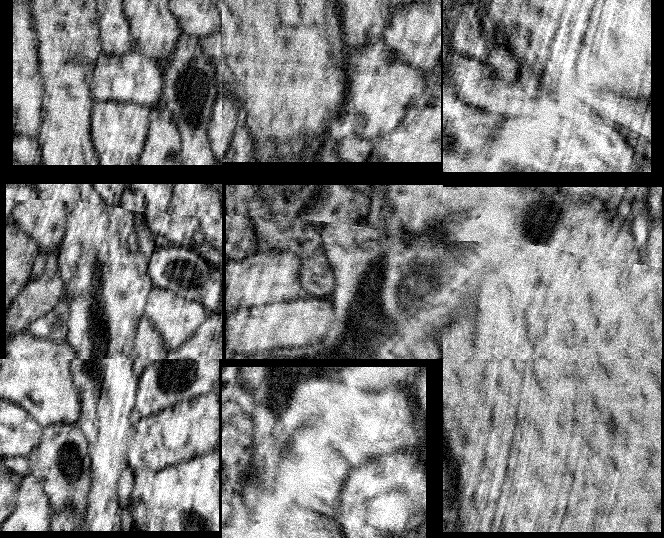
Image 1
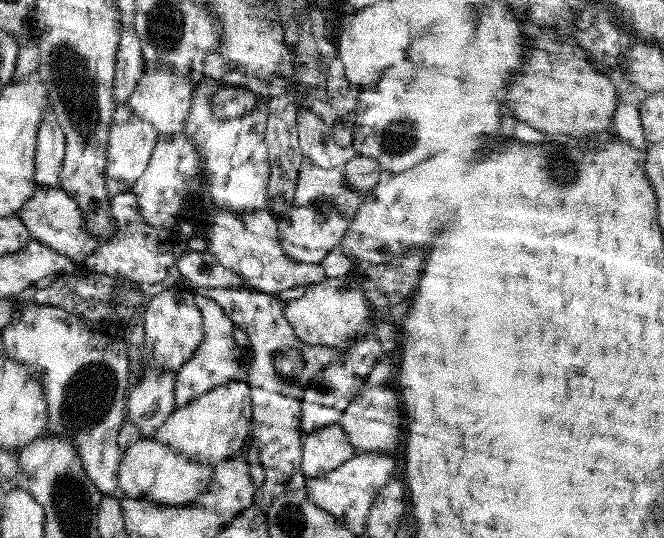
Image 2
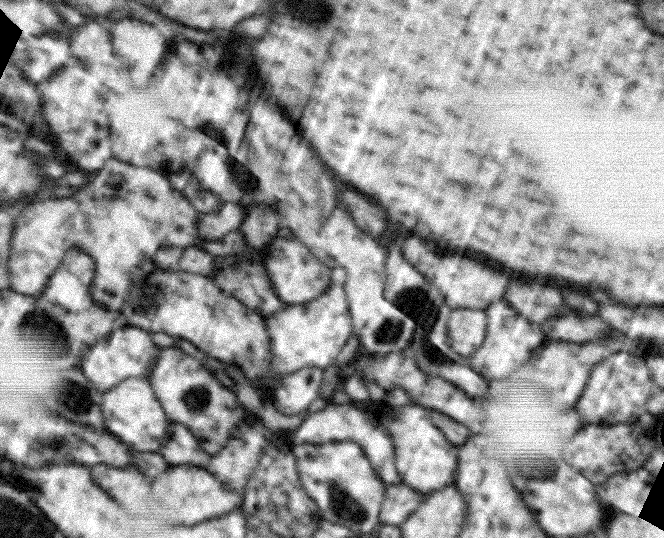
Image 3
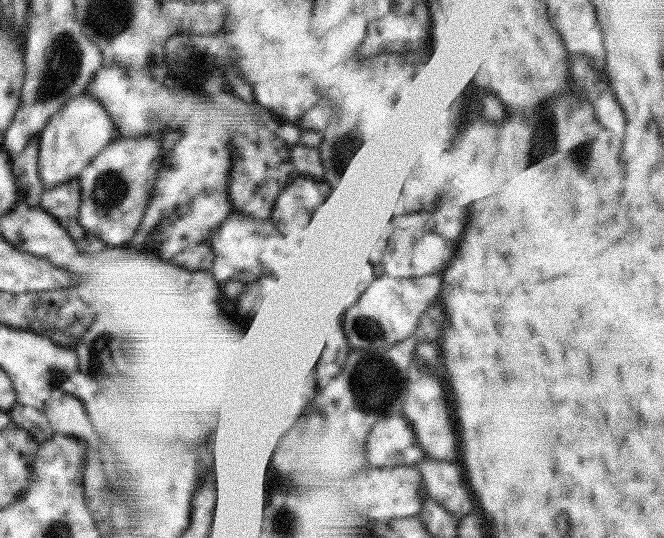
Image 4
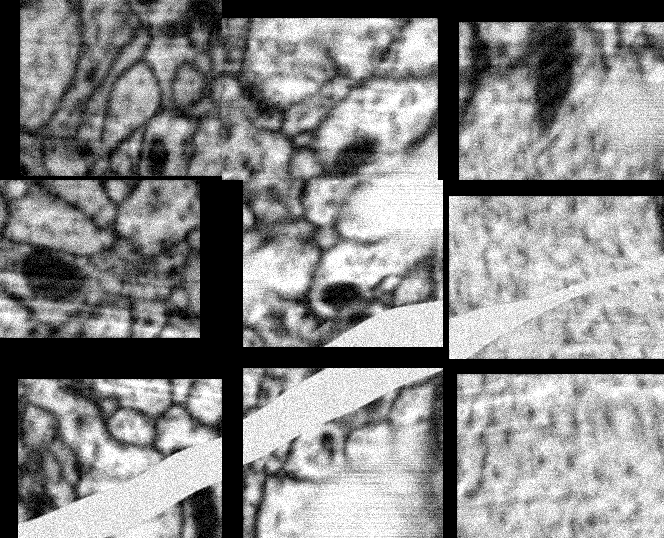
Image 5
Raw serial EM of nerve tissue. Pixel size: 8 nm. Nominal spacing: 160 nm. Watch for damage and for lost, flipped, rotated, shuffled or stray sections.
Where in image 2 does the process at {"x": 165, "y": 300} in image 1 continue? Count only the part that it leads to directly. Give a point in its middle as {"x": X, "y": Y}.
{"x": 174, "y": 324}

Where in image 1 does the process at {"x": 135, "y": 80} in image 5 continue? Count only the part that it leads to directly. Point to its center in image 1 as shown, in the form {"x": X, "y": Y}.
{"x": 118, "y": 132}

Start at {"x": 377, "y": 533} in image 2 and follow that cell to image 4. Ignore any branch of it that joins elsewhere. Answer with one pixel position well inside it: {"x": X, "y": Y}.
{"x": 444, "y": 480}

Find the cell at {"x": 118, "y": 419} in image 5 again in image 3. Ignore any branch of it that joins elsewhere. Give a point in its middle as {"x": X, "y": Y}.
{"x": 442, "y": 516}

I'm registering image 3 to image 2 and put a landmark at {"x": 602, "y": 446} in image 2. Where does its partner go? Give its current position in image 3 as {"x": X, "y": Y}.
{"x": 601, "y": 76}

